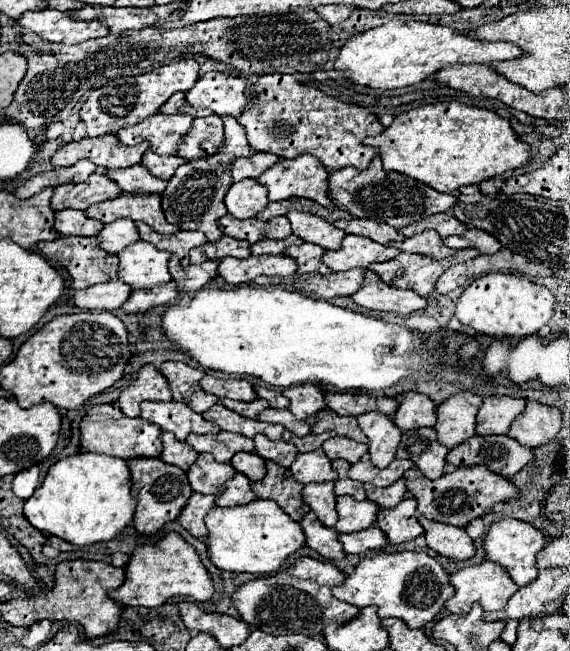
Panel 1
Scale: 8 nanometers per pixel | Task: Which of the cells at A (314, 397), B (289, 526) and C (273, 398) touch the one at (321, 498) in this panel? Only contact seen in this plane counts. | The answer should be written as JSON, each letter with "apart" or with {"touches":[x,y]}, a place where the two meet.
{"A":"apart","B":"apart","C":"apart"}

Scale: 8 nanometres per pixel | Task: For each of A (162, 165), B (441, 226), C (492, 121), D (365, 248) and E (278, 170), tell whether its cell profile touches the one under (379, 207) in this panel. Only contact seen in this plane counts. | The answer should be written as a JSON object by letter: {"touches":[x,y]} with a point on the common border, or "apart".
{"A":"apart","B":{"touches":[424,218]},"C":{"touches":[412,178]},"D":"apart","E":{"touches":[328,190]}}

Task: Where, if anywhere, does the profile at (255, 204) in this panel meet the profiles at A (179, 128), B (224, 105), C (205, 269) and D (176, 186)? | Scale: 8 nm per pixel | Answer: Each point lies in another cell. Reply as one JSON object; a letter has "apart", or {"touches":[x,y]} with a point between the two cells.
{"A":"apart","B":"apart","C":"apart","D":{"touches":[224,200]}}

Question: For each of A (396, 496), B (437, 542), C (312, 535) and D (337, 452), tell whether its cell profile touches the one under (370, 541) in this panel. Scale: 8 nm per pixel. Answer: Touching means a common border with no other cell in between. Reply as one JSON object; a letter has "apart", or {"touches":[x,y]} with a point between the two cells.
{"A":"apart","B":"apart","C":{"touches":[341,544]},"D":"apart"}

